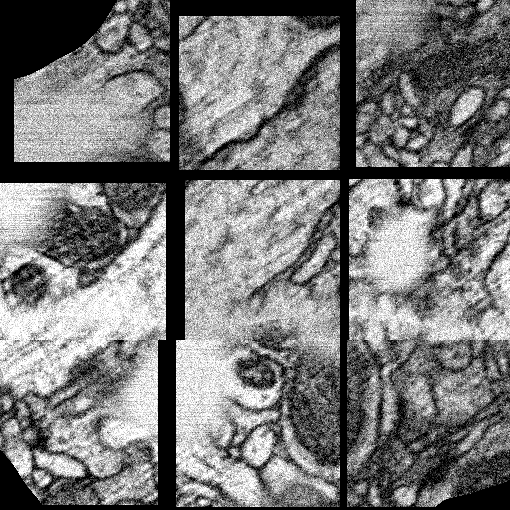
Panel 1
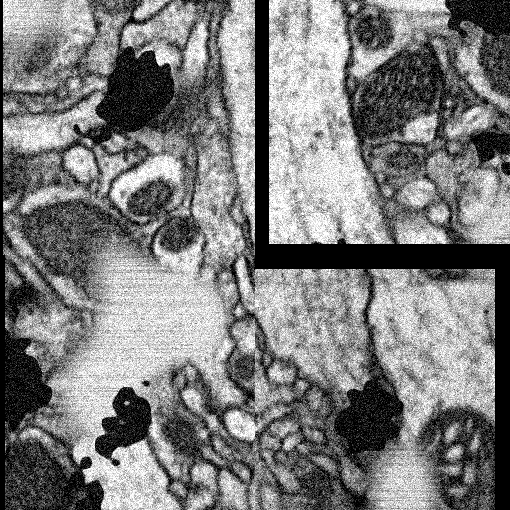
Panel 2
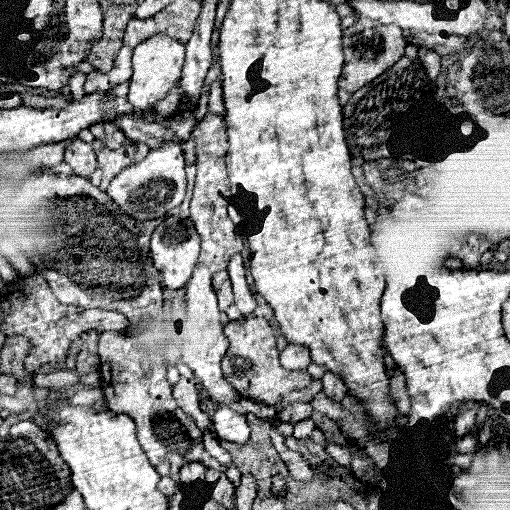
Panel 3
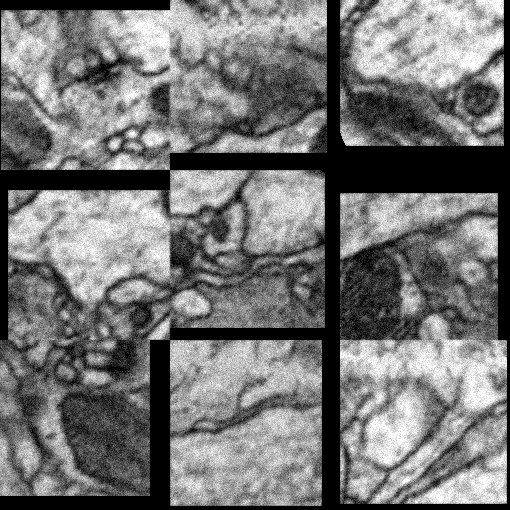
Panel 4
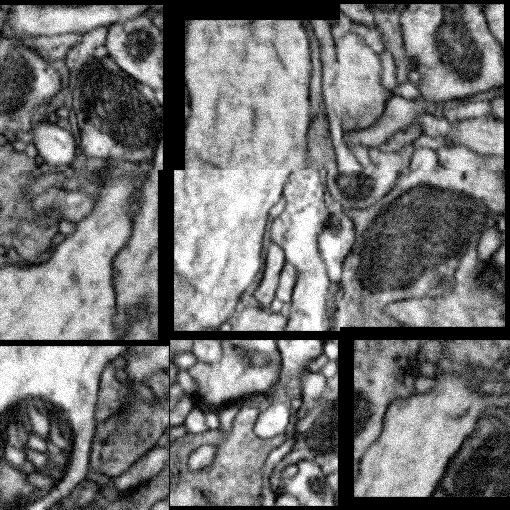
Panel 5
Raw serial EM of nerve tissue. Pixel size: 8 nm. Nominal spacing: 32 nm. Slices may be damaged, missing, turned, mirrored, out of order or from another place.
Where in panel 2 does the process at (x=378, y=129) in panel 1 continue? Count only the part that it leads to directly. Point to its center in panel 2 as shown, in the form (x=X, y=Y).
(x=300, y=413)

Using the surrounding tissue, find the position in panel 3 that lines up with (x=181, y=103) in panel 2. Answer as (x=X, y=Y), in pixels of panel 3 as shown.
(x=182, y=101)

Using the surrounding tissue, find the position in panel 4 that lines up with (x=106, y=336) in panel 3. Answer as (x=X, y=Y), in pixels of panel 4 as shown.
(x=65, y=95)

